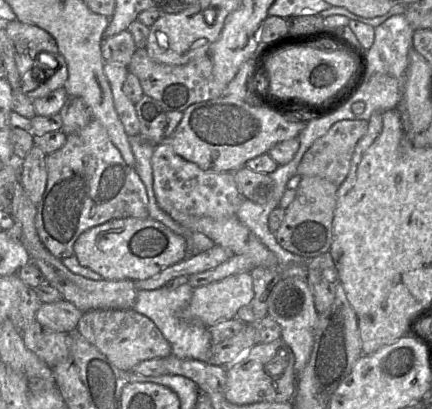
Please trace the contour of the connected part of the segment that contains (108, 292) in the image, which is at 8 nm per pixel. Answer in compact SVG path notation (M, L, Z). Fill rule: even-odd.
M44 246L40 249L30 249L30 261L40 269L45 277L45 283L54 287L62 298L80 311L86 312L101 309L131 309L136 302L138 290L131 280L91 280L71 272L62 261L53 256Z

